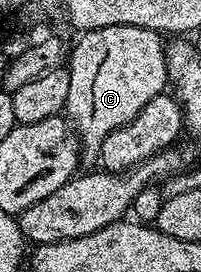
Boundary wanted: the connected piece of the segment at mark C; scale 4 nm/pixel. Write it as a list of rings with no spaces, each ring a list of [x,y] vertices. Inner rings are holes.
[[[104,26],[77,38],[68,52],[70,81],[64,112],[78,133],[81,155],[97,161],[104,138],[132,122],[152,98],[167,91],[166,44],[163,33],[140,26]]]

